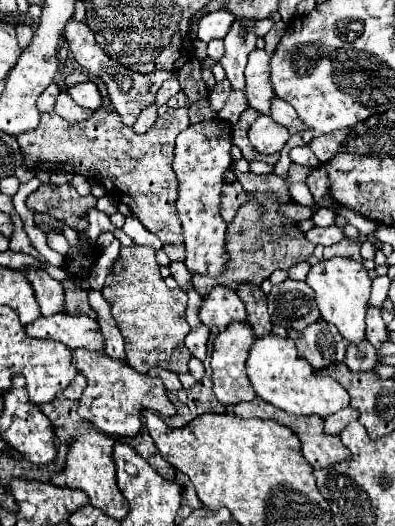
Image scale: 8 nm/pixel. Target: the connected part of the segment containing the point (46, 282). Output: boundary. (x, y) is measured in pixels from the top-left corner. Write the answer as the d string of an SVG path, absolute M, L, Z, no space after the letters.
M37 266L23 268L23 274L25 274L25 278L29 280L29 284L35 290L35 298L37 298L37 302L41 306L41 314L43 316L65 312L65 308L63 308L63 286L61 286L61 282L53 280L49 274L45 274Z

